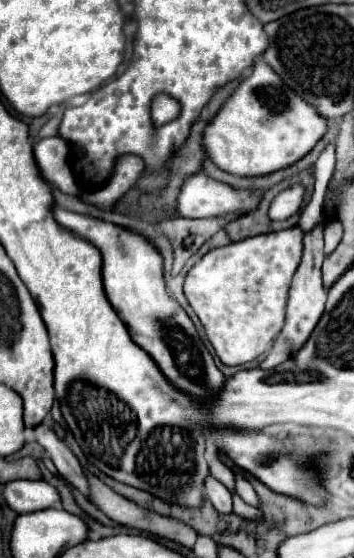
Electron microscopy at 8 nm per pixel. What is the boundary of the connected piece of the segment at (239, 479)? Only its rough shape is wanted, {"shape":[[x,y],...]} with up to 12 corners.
{"shape":[[235,475],[235,493],[257,507],[257,493],[249,479]]}

